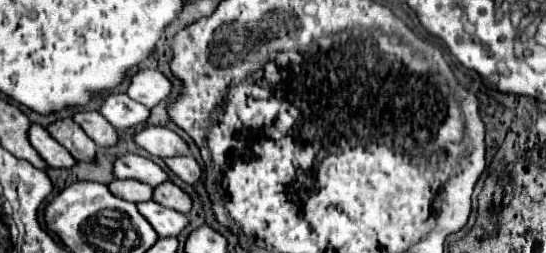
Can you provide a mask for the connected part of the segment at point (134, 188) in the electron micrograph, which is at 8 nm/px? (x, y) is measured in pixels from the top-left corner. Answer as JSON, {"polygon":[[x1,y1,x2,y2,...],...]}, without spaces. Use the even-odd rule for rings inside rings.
{"polygon":[[113,179,113,183,107,185,109,191,121,199,127,199,131,203,141,203,141,201,149,201,153,195,153,187,135,181,135,179]]}

